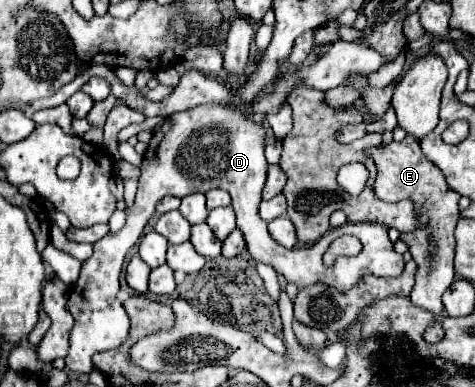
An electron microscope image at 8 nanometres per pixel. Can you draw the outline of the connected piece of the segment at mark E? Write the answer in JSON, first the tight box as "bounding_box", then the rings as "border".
{"bounding_box":[365,135,459,313],"border":[[[411,135],[403,139],[401,143],[391,141],[389,145],[379,145],[373,149],[365,149],[365,155],[373,159],[377,167],[377,177],[373,183],[375,195],[385,203],[397,203],[401,199],[411,199],[415,203],[415,213],[421,221],[421,227],[417,227],[411,233],[403,233],[399,239],[409,245],[409,253],[413,255],[413,261],[417,263],[415,273],[415,287],[411,291],[411,299],[415,305],[425,307],[427,311],[441,313],[443,303],[441,295],[449,289],[449,285],[455,279],[453,269],[453,257],[455,257],[455,225],[459,221],[459,193],[451,191],[441,169],[431,163],[421,147],[419,141]]]}

